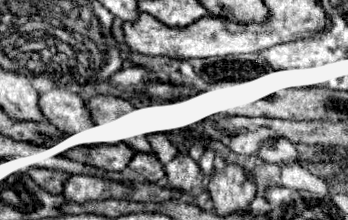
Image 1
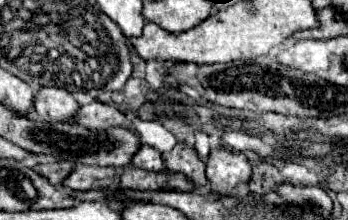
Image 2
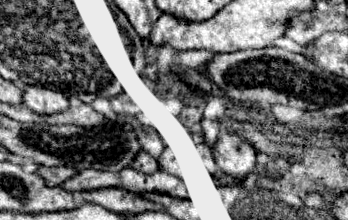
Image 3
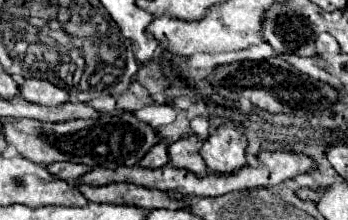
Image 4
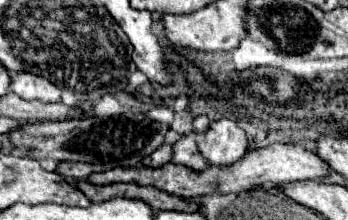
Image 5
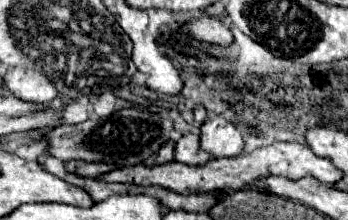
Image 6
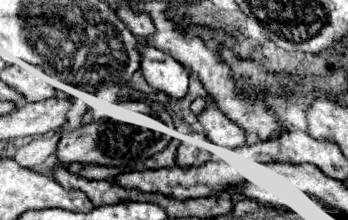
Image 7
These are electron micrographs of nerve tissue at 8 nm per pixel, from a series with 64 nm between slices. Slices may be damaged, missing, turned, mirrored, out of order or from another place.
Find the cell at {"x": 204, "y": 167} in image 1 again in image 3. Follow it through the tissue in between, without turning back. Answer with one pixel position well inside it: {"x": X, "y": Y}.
{"x": 211, "y": 128}

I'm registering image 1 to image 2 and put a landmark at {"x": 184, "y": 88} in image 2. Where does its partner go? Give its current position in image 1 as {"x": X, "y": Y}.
{"x": 181, "y": 77}

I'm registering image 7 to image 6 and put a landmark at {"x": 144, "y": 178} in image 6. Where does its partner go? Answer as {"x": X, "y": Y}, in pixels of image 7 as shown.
{"x": 141, "y": 184}

